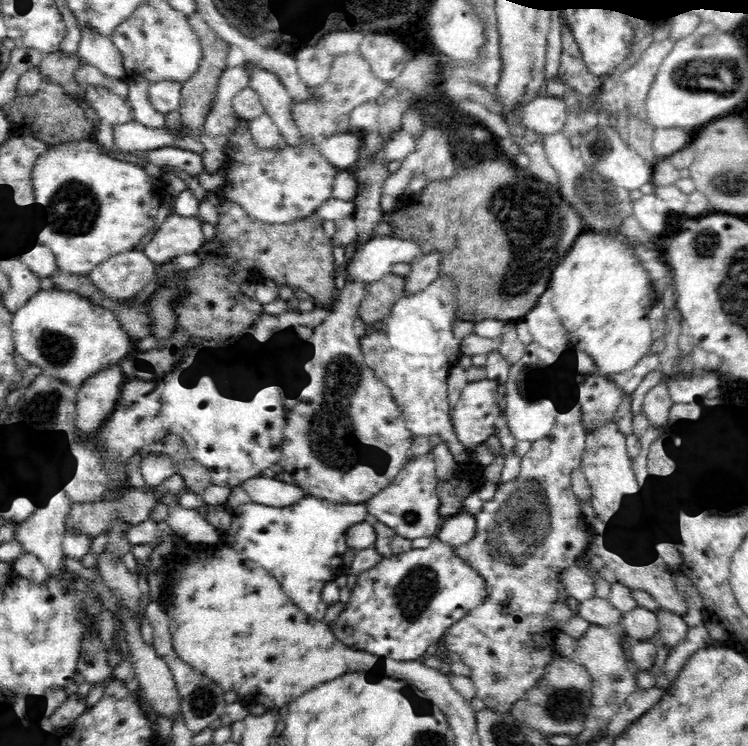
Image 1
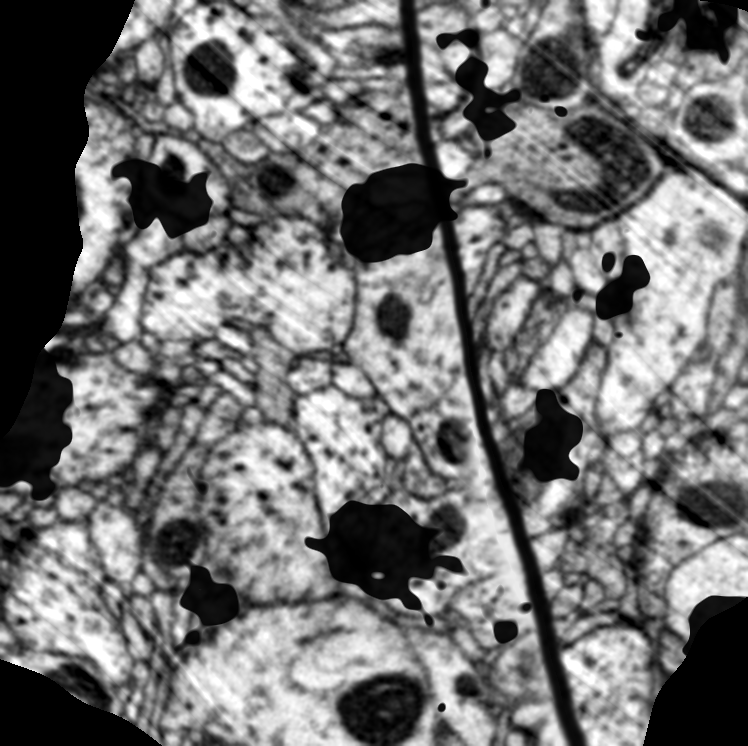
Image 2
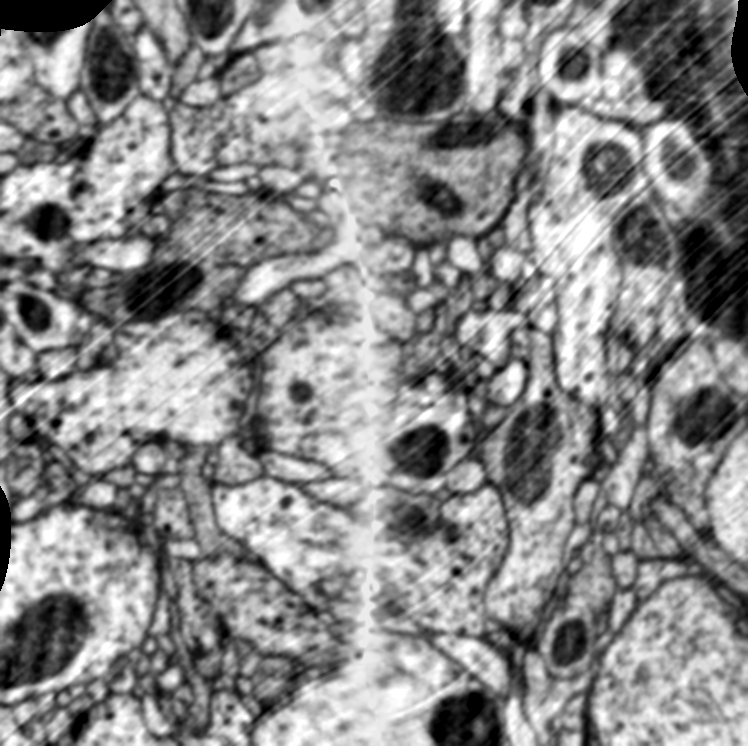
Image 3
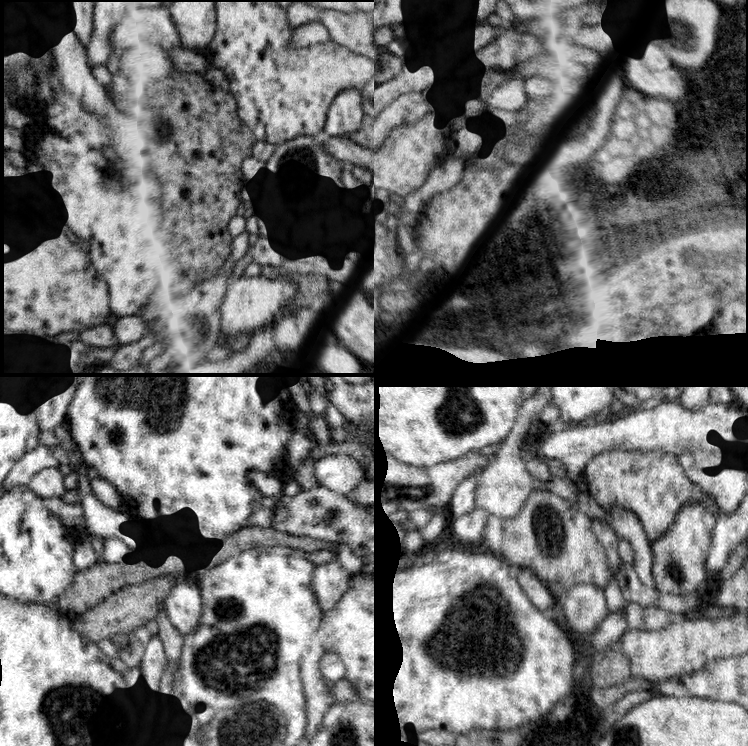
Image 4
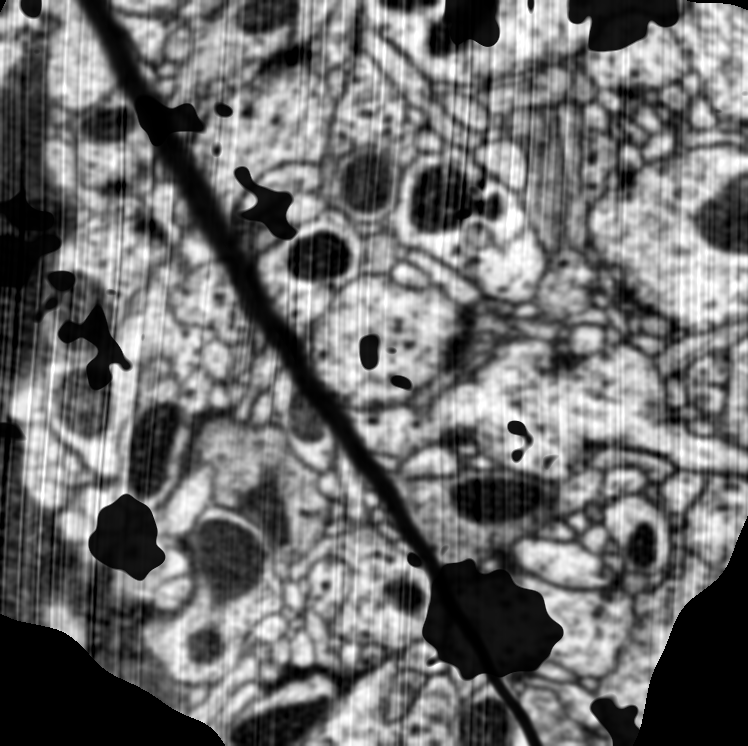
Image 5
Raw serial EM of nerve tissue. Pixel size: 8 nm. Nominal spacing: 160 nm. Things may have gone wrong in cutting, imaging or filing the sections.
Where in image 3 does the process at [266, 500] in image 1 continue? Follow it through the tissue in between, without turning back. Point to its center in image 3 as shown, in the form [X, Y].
[279, 466]

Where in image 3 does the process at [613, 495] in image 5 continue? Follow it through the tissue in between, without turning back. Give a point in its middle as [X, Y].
[55, 365]

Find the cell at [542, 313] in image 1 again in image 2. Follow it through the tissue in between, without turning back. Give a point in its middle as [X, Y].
[607, 247]

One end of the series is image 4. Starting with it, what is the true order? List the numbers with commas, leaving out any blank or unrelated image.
4, 5, 3, 2, 1

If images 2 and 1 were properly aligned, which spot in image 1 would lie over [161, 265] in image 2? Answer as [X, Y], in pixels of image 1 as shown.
[62, 421]

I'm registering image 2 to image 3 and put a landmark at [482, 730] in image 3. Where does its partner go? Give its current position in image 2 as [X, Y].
[398, 711]

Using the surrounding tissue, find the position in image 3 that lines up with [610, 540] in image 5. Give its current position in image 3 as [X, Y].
[53, 288]

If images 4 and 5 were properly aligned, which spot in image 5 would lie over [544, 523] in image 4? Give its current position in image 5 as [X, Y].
[271, 11]

